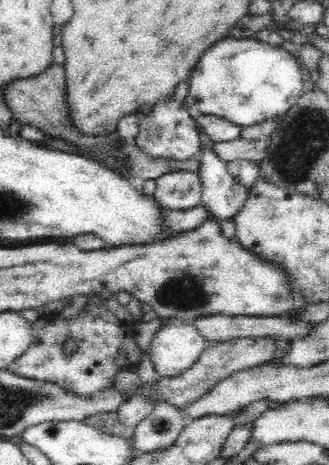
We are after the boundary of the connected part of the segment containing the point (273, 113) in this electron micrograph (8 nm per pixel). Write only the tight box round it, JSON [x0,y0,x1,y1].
[185,38,305,126]

